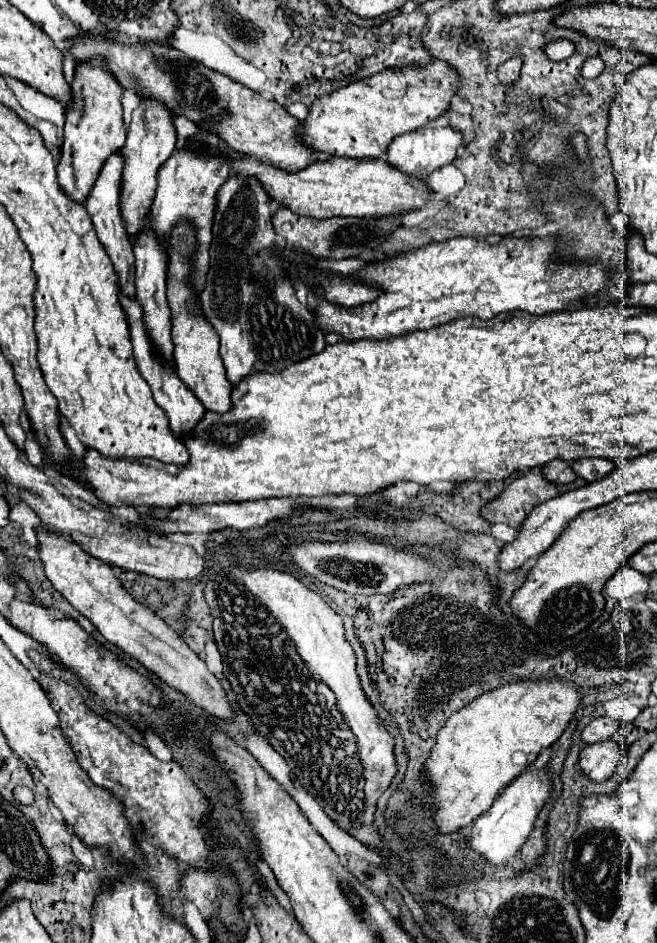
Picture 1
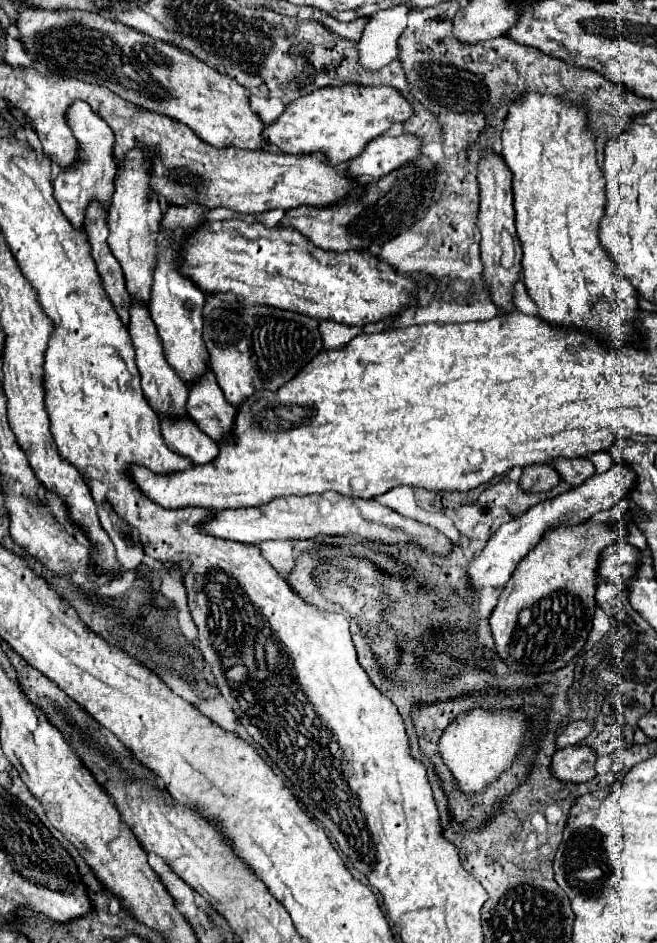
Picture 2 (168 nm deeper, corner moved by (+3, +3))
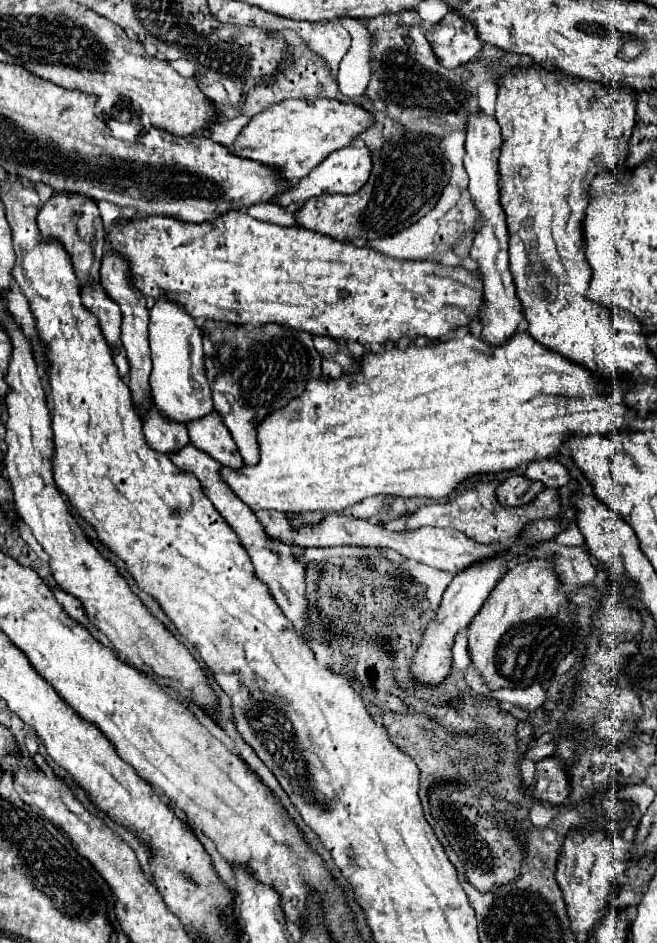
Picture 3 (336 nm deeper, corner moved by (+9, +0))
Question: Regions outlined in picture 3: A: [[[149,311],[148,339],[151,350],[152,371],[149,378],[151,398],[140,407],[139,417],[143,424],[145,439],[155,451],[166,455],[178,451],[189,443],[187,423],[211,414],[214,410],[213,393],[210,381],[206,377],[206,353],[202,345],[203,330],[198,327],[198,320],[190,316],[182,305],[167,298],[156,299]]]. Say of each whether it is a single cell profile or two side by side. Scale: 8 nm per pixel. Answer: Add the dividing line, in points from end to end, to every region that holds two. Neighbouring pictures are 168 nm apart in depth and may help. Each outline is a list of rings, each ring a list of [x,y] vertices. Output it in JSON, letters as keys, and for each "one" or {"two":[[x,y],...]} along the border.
{"A":{"two":[[151,398],[170,418],[186,424]]}}

